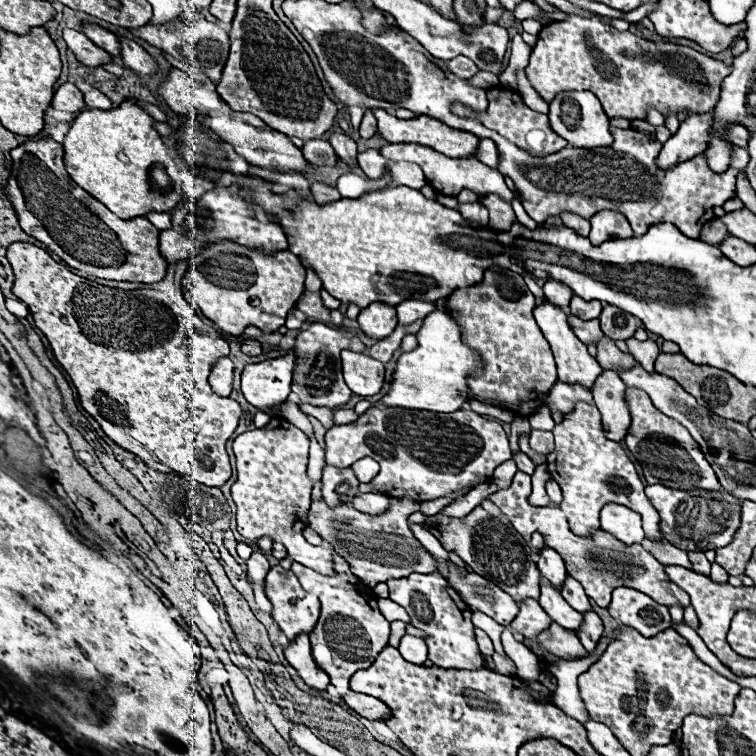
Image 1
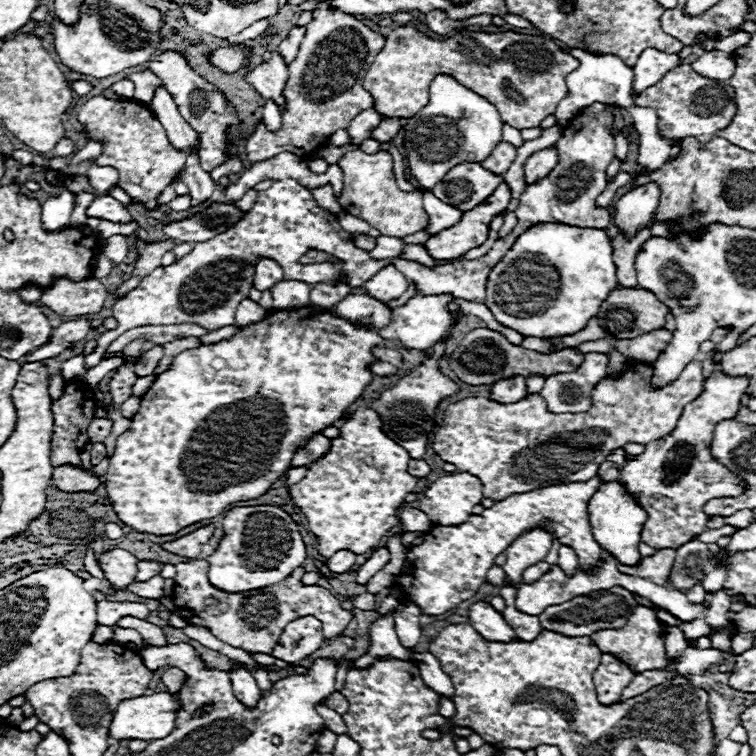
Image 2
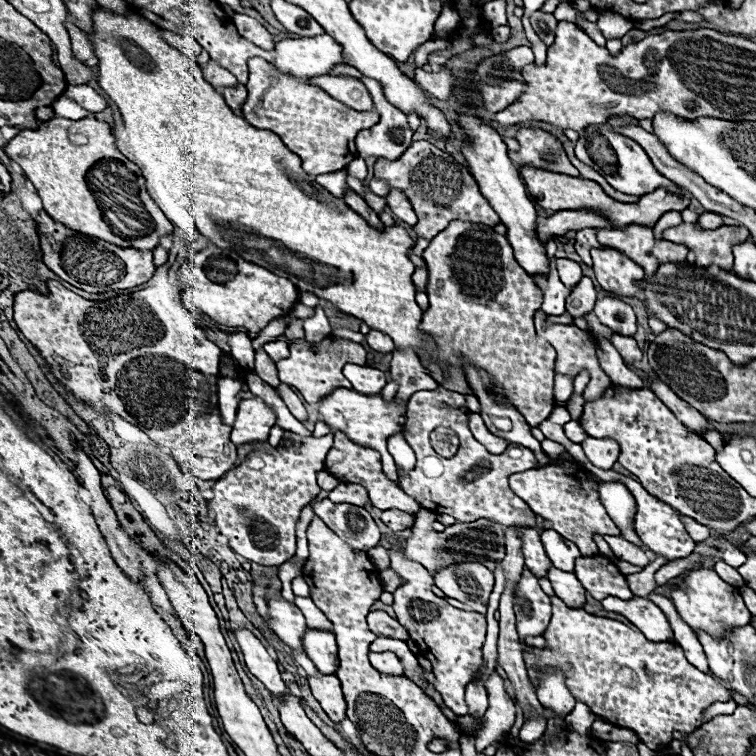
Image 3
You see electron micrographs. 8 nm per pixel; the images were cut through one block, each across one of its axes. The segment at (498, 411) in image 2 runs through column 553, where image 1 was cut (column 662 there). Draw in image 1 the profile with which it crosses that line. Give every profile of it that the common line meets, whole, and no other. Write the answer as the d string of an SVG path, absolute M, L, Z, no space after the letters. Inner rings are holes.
M640 388L626 390L626 406L632 416L632 424L624 442L632 452L632 456L640 462L648 484L664 484L670 488L684 488L684 490L692 490L692 488L710 490L710 492L720 490L720 482L714 470L710 468L710 464L706 462L700 446L696 444L696 440L692 440L692 436L680 422L664 416L652 404L650 396Z

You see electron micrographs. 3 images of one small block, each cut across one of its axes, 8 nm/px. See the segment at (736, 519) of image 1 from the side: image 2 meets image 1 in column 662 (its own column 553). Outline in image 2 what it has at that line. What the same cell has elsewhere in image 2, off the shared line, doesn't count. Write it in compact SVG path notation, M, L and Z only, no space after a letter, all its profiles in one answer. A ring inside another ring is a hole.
M594 476L586 482L556 484L534 492L512 494L482 514L468 516L464 524L434 526L424 536L422 544L410 546L406 552L404 566L396 576L400 596L412 600L420 612L428 616L440 616L456 608L460 602L470 600L486 582L486 572L494 566L494 558L500 556L520 534L538 526L546 528L546 532L552 532L560 544L570 546L578 554L578 564L582 570L598 566L602 560L602 548L592 536L588 502L600 486L602 478Z

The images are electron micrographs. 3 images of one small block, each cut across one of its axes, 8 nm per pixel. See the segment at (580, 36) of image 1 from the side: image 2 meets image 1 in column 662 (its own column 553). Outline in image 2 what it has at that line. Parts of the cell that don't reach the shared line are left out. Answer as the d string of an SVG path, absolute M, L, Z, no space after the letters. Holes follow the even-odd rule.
M400 26L386 36L384 48L364 76L364 88L372 94L382 118L412 118L428 104L430 82L438 74L448 74L494 104L506 124L524 130L556 112L558 102L568 96L566 76L578 66L574 56L542 36L458 30L446 40L434 40L412 26Z

